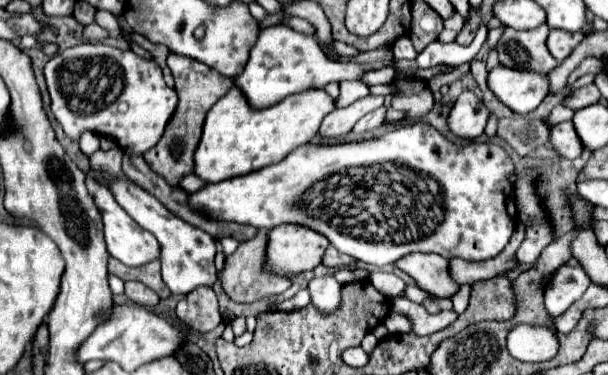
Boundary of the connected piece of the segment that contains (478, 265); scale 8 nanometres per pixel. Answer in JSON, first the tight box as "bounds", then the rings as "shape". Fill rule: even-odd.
{"bounds":[449,224,525,284],"shape":[[[519,224],[515,228],[509,244],[495,258],[481,260],[481,262],[469,262],[469,260],[463,260],[463,258],[451,258],[449,260],[451,278],[457,284],[473,284],[477,280],[487,280],[487,278],[493,278],[493,276],[499,276],[499,274],[511,270],[517,264],[515,250],[523,242],[523,234],[525,234],[525,228]]]}

